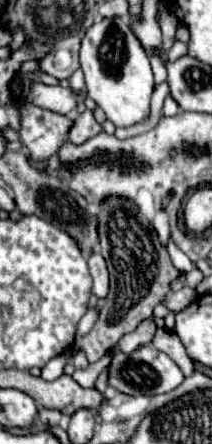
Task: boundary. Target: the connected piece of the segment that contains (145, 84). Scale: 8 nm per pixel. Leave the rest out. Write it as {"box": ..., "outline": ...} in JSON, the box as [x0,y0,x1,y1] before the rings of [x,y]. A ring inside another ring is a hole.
{"box":[81,17,153,127],"outline":[[[127,17],[101,19],[81,41],[81,69],[89,97],[105,111],[115,127],[131,127],[149,119],[149,101],[153,93],[151,63],[137,37],[129,29]]]}

